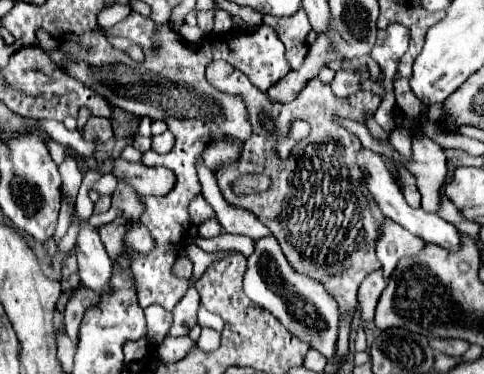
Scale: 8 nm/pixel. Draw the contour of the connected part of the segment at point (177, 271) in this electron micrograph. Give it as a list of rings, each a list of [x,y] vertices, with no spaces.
[[[177,258],[175,264],[173,264],[173,274],[179,276],[179,278],[191,278],[191,272],[193,272],[193,264],[189,258]]]

